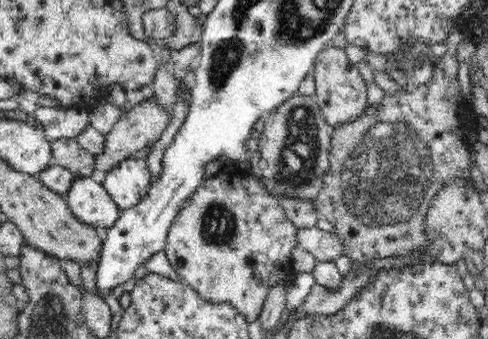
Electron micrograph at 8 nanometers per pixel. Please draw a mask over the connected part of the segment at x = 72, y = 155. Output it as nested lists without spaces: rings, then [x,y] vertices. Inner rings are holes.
[[[74,138],[51,142],[51,164],[67,168],[78,177],[90,177],[94,172],[94,155],[82,148]]]

